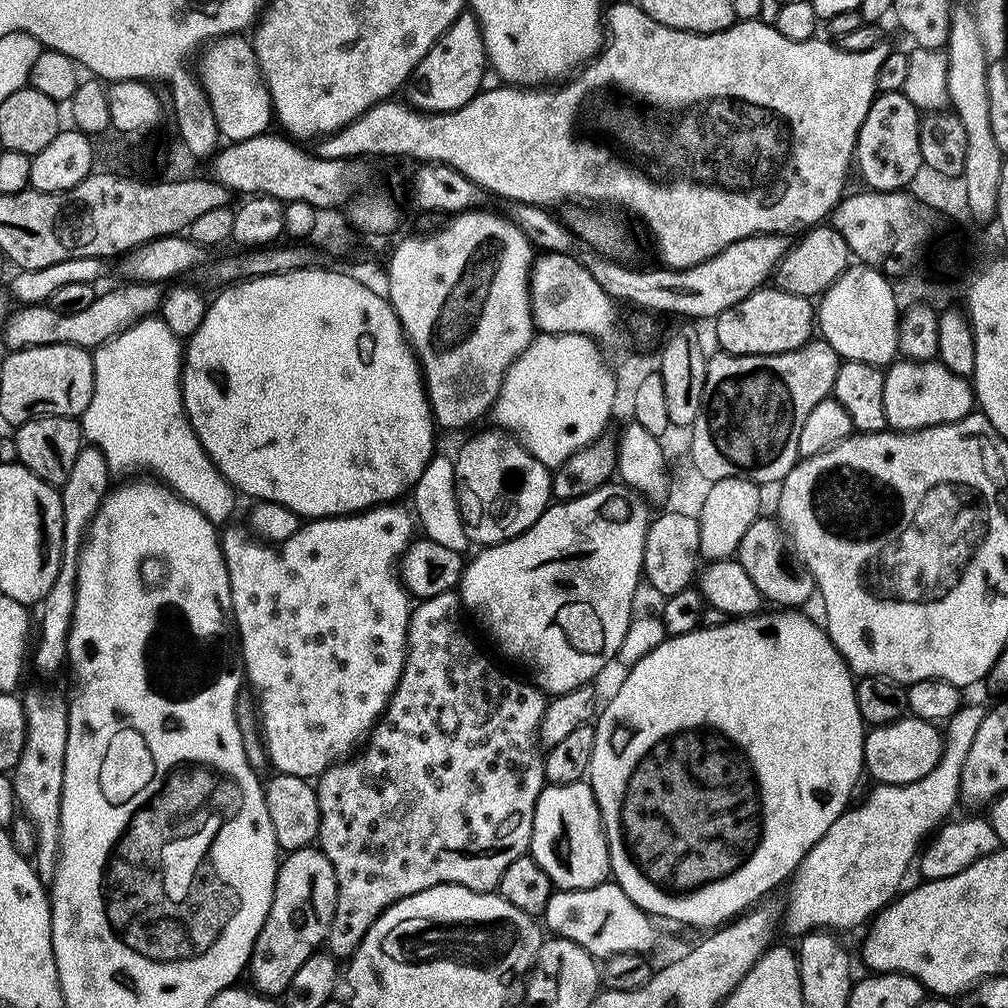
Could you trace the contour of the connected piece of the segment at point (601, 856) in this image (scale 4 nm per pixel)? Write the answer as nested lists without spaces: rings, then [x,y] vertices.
[[[591,783],[548,784],[534,806],[530,854],[557,889],[586,890],[609,879],[612,867],[598,802]]]

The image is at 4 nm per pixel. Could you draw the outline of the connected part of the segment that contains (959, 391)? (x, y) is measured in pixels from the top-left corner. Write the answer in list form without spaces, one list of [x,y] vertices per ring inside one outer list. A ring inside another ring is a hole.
[[[900,358],[887,365],[882,386],[882,406],[886,406],[886,422],[891,431],[917,432],[923,428],[933,428],[964,419],[974,408],[974,388],[965,377],[954,374],[936,360]]]

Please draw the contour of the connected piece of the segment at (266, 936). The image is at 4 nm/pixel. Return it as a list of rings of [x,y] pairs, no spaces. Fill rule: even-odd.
[[[316,846],[287,853],[276,869],[270,910],[252,947],[252,957],[248,959],[246,972],[249,977],[252,975],[251,987],[265,996],[283,997],[302,962],[321,951],[327,941],[335,909],[336,879],[330,858]]]

